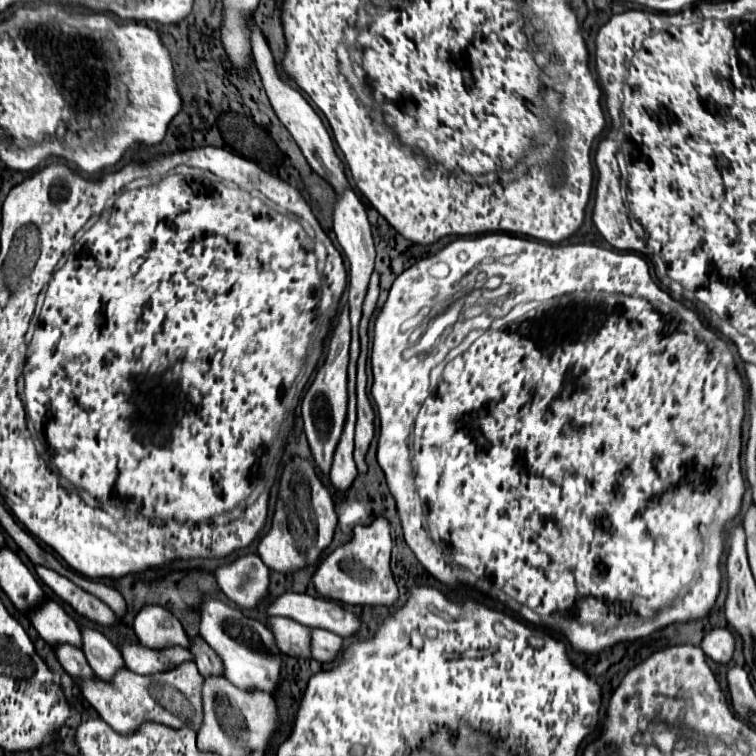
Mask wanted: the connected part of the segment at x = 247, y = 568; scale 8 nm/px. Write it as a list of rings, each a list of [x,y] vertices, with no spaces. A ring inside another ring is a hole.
[[[258,555],[238,557],[214,571],[220,589],[240,607],[254,607],[268,591],[268,567]]]

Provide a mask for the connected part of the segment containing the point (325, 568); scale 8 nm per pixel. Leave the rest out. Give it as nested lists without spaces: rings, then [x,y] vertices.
[[[384,515],[374,517],[370,525],[356,525],[352,539],[336,547],[310,577],[312,587],[328,599],[346,605],[392,605],[398,597],[398,587],[390,571],[390,523]]]

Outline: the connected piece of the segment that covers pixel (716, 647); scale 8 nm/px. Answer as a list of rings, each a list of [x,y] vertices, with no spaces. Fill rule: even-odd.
[[[708,629],[700,641],[700,649],[716,663],[730,663],[734,653],[734,637],[728,629]]]

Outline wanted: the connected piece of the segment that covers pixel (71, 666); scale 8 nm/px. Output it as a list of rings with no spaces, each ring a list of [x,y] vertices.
[[[62,643],[62,645],[54,647],[54,653],[56,653],[60,665],[62,665],[72,677],[88,677],[88,675],[92,673],[92,669],[90,669],[90,665],[88,665],[84,653],[82,653],[78,647],[74,647],[74,645],[70,645],[70,643]]]

